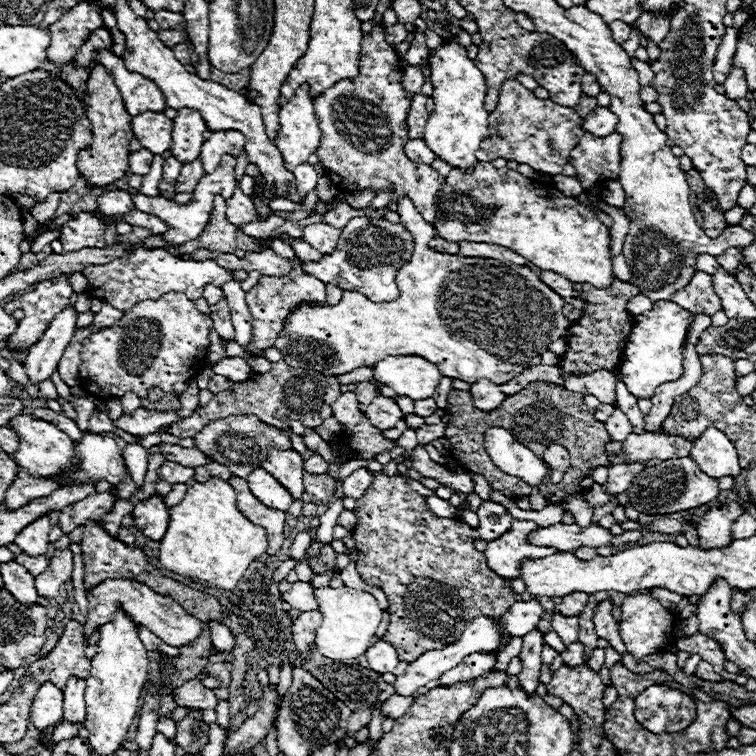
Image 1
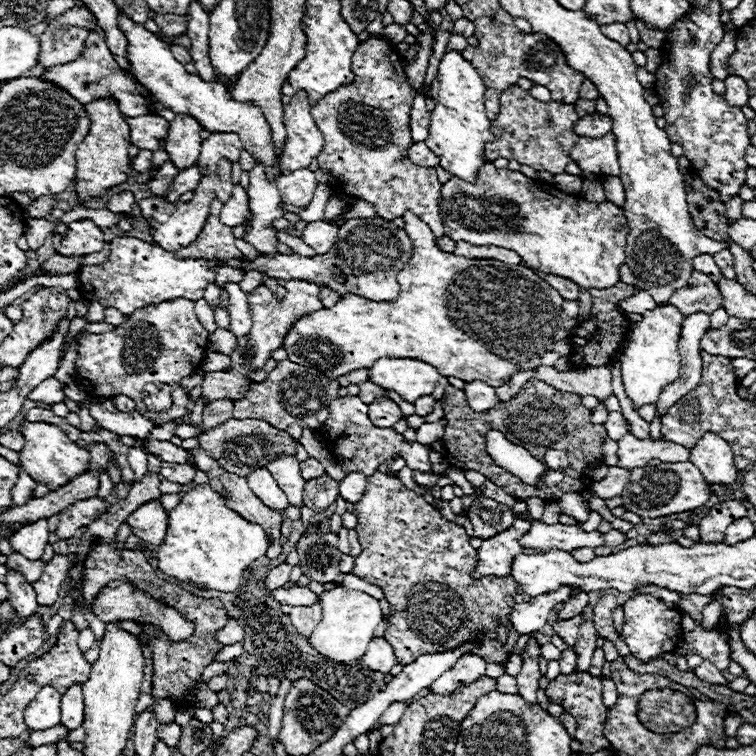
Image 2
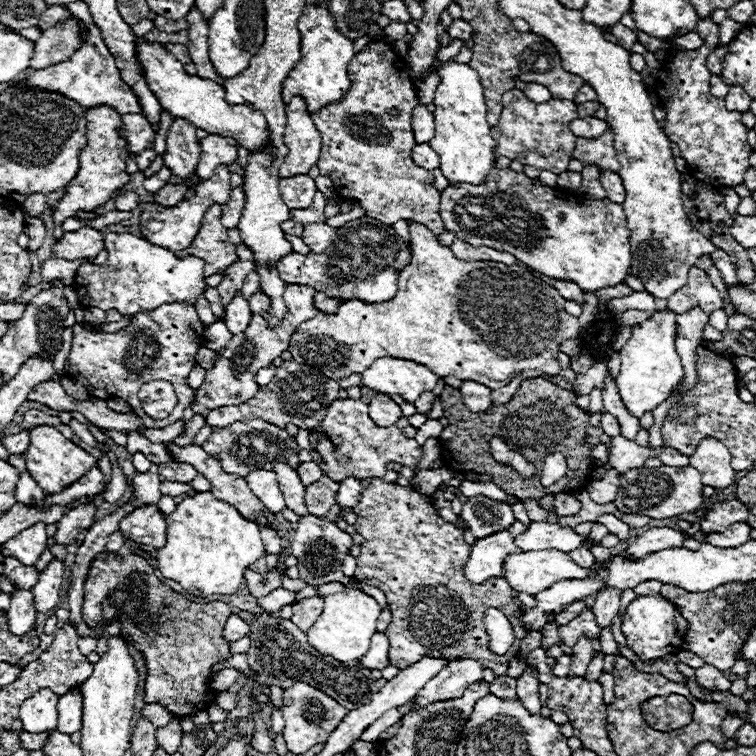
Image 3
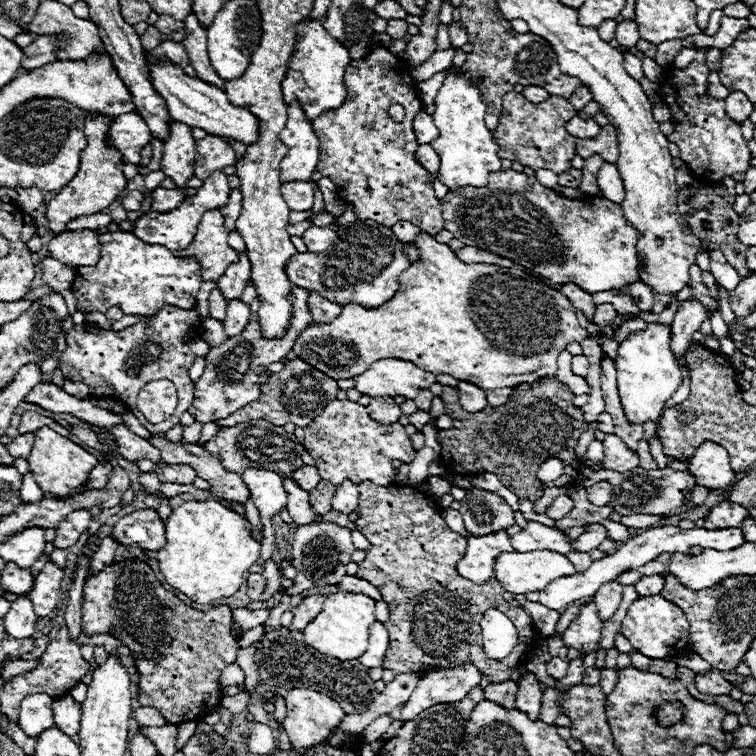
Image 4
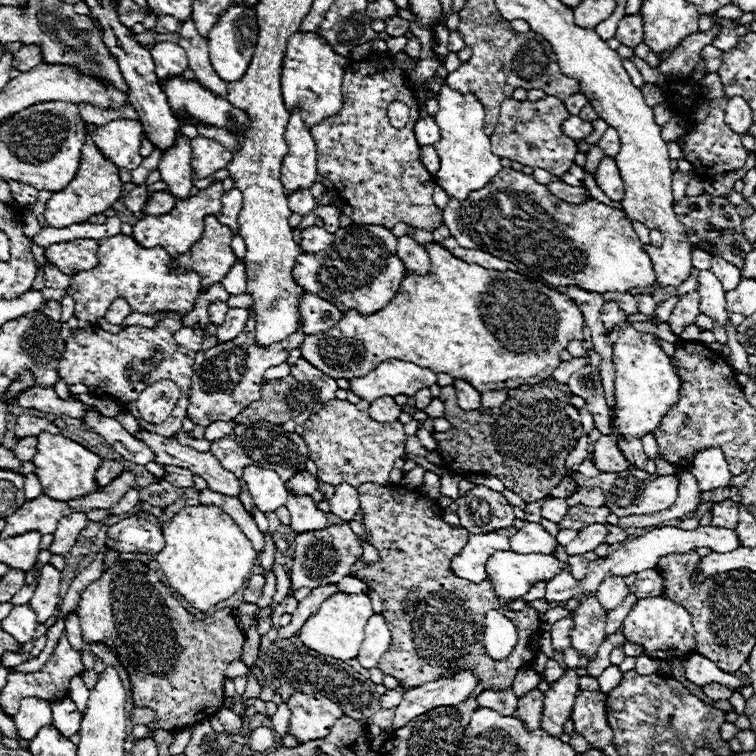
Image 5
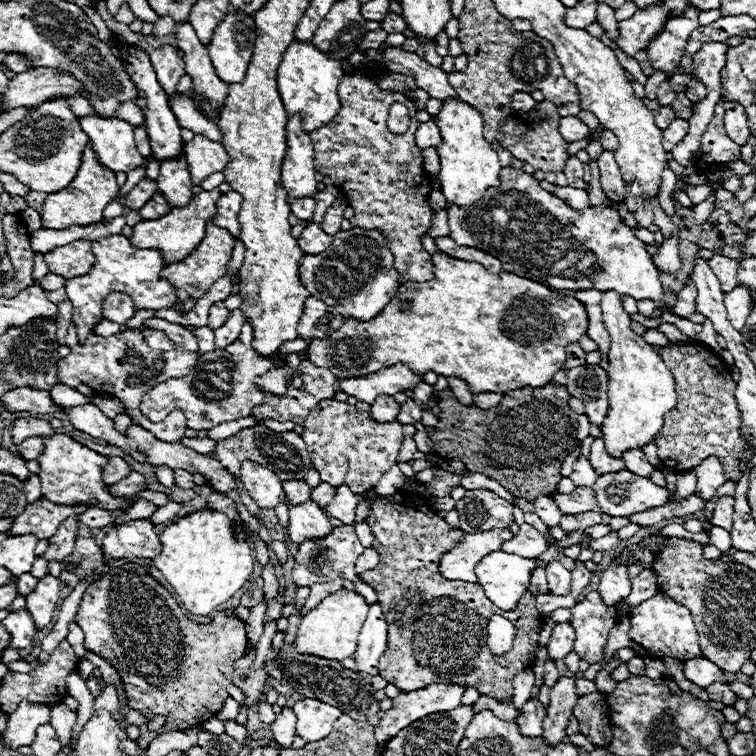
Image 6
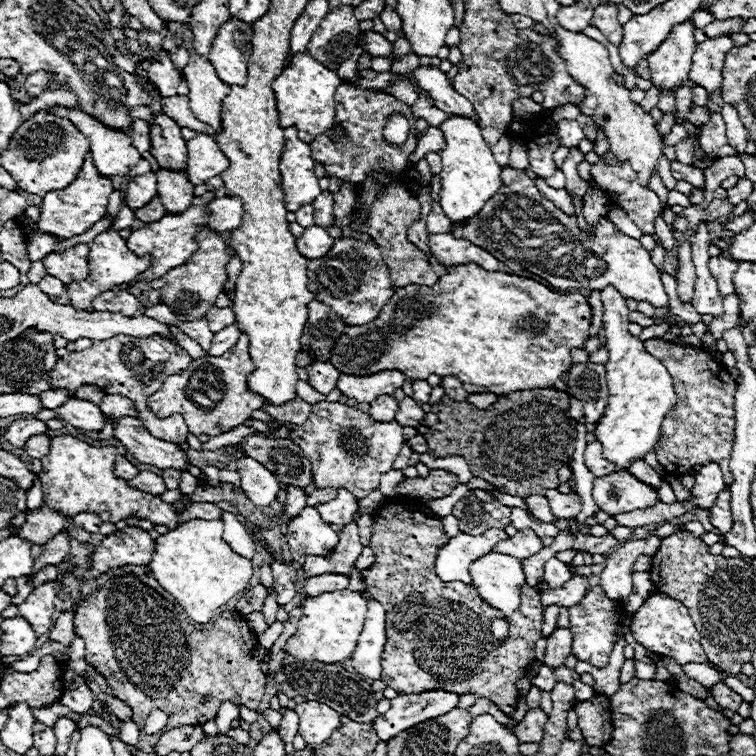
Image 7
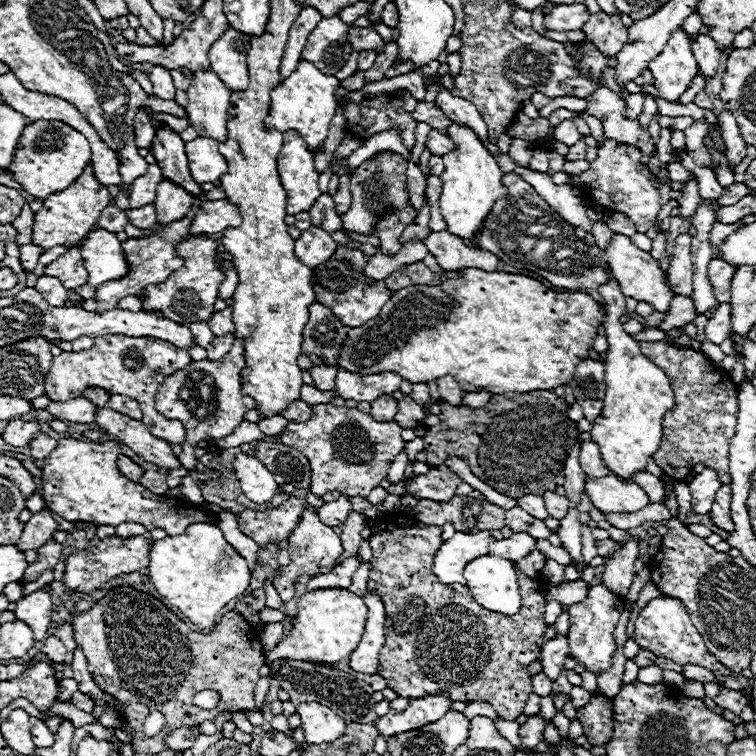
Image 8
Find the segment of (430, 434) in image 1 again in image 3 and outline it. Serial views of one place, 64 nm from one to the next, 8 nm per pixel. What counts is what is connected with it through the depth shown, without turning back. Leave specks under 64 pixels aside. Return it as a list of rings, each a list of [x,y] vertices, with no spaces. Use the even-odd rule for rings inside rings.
[[[426,420],[426,424],[422,424],[414,436],[414,440],[422,446],[430,436],[432,438],[438,438],[438,434],[444,430],[444,426],[438,422],[438,420]]]

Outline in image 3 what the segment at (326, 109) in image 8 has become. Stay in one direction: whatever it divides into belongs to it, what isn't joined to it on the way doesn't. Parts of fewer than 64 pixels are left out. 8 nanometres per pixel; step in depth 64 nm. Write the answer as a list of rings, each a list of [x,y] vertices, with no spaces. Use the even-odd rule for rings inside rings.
[[[316,4],[304,8],[304,14],[298,20],[298,30],[302,34],[302,42],[300,42],[302,56],[288,74],[288,78],[292,78],[292,80],[288,80],[288,78],[284,80],[282,96],[284,98],[302,96],[308,112],[314,114],[320,108],[324,108],[326,104],[340,102],[344,98],[344,94],[348,92],[350,80],[346,76],[346,66],[354,56],[354,46],[346,36],[342,36],[334,28],[334,20],[332,20],[328,8],[318,8]]]

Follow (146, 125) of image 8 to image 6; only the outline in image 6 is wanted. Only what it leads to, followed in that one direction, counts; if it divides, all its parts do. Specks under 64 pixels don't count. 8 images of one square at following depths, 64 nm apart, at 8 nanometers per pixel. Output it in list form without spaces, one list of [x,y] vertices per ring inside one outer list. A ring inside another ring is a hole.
[[[136,126],[134,128],[134,140],[136,140],[136,146],[138,146],[138,152],[142,156],[150,156],[150,140],[148,140],[148,134],[146,134],[146,126]]]

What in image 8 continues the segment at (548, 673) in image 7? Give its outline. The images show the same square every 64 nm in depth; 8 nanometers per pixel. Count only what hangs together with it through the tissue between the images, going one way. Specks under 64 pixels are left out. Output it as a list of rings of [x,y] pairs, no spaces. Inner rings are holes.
[[[544,672],[532,676],[532,692],[536,692],[538,696],[550,696],[552,694],[552,682],[546,678]]]

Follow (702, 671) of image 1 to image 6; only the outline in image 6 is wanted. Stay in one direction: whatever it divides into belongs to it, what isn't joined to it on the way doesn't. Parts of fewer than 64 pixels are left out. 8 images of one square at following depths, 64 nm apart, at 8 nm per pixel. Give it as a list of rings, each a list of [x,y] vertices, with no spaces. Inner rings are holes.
[[[716,682],[716,684],[708,686],[706,692],[710,694],[710,700],[722,702],[724,706],[734,706],[734,702],[736,702],[736,694],[730,690],[728,684],[720,684],[720,682]]]

